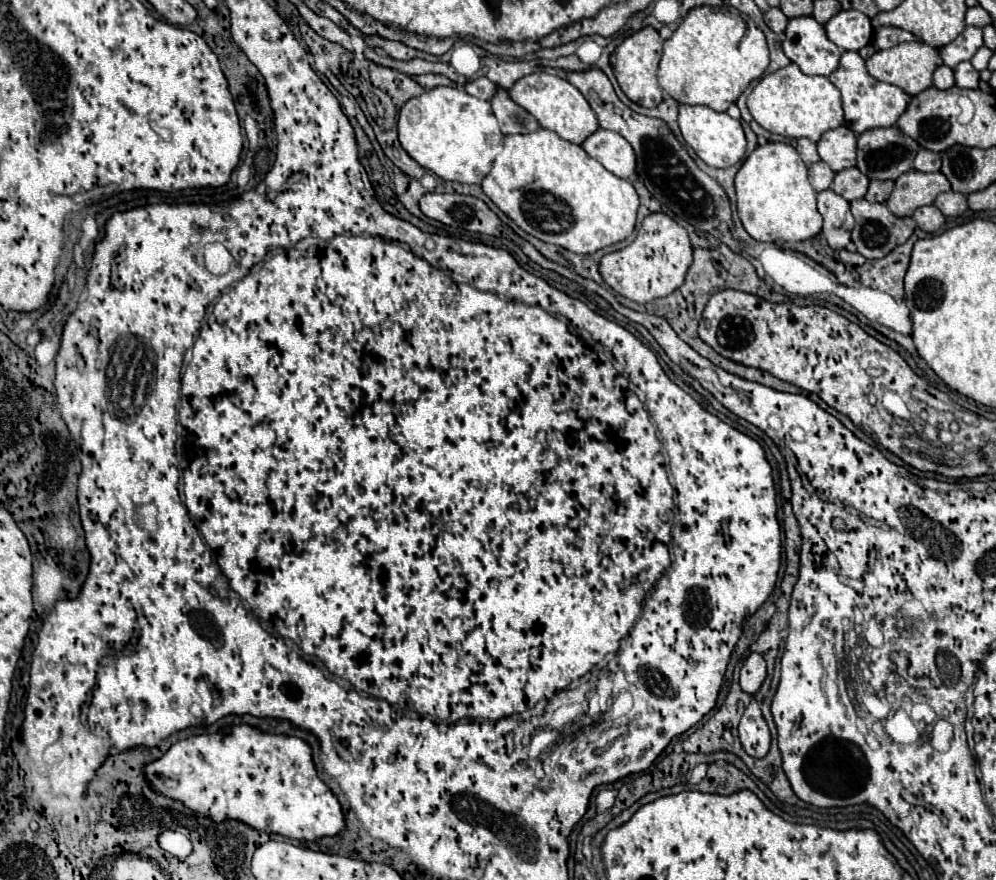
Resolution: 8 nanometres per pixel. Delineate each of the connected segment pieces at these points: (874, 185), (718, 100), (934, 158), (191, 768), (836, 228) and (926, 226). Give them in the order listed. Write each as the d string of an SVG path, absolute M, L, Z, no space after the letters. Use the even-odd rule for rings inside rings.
M870 181L866 199L870 203L886 203L894 189L894 181Z
M722 5L722 7L694 7L686 19L678 25L674 35L664 41L664 53L658 65L658 81L660 87L684 105L708 105L714 111L726 111L730 103L738 99L738 95L750 85L752 79L760 77L770 63L766 37L760 27L738 9Z
M920 149L918 155L916 155L916 159L914 159L912 169L915 171L924 171L924 173L940 171L940 157L938 157L938 153Z
M250 725L232 727L230 733L224 735L224 739L220 739L220 733L188 737L174 743L168 753L162 755L162 759L150 763L146 767L146 779L158 793L170 799L178 799L192 811L204 813L214 821L224 821L226 817L240 819L258 831L280 833L290 839L306 841L336 835L344 829L342 807L328 785L318 779L310 747L298 737L266 735Z
M826 189L818 193L818 211L824 217L822 235L828 245L834 249L844 249L850 243L850 233L854 227L850 203L832 189Z
M928 205L928 207L920 207L914 211L914 221L918 223L918 227L926 233L936 233L944 226L944 215L934 207L934 205Z

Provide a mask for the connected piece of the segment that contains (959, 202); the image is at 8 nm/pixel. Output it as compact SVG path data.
M946 191L942 195L936 197L934 205L946 215L946 217L956 217L956 215L962 215L966 209L968 209L968 203L966 203L966 195L962 193L956 193L956 191Z

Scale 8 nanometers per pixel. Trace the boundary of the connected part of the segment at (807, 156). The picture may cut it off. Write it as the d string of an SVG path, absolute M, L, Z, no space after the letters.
M798 139L798 153L800 153L800 157L802 157L802 161L806 163L806 165L812 165L812 163L816 163L820 157L818 157L818 151L816 151L816 143L812 143L812 141L808 141L808 139Z

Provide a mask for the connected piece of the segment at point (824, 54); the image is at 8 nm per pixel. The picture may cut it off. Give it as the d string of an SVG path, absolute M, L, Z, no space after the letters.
M796 17L788 21L784 39L786 57L806 75L830 75L840 61L842 51L826 37L824 27L814 17Z

